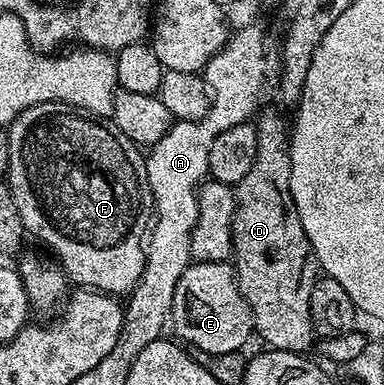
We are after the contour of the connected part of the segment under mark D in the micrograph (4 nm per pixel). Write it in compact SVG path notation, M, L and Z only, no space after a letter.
M266 111L258 116L255 123L257 157L253 169L249 169L234 188L235 216L231 240L235 279L251 310L254 334L258 338L260 335L268 348L307 353L311 342L313 347L317 339L315 327L311 324L311 294L317 278L317 264L289 189L289 123L277 112Z

